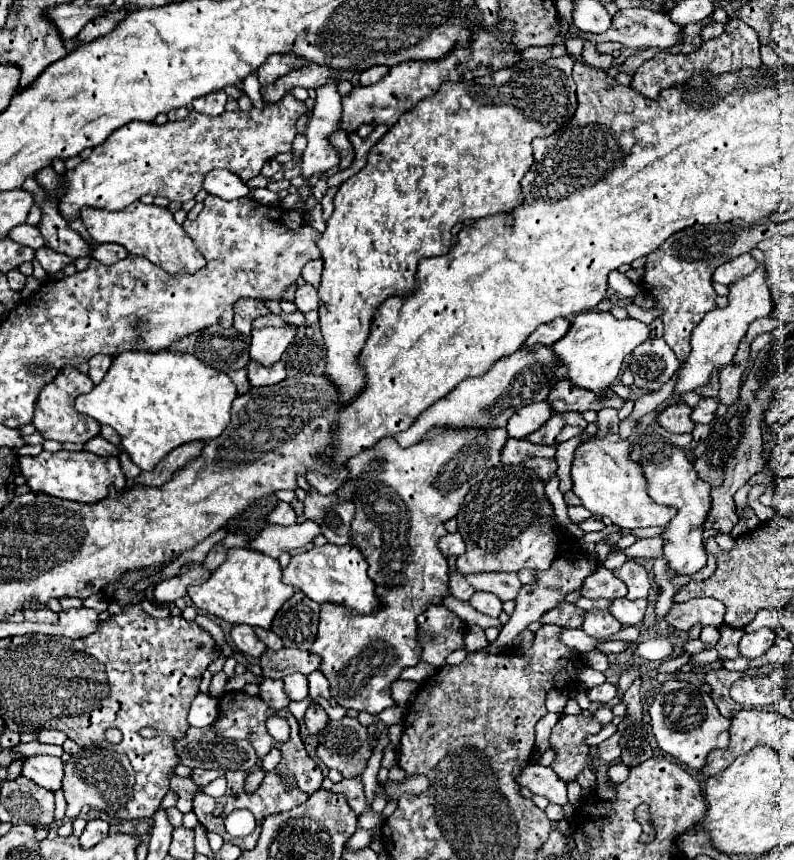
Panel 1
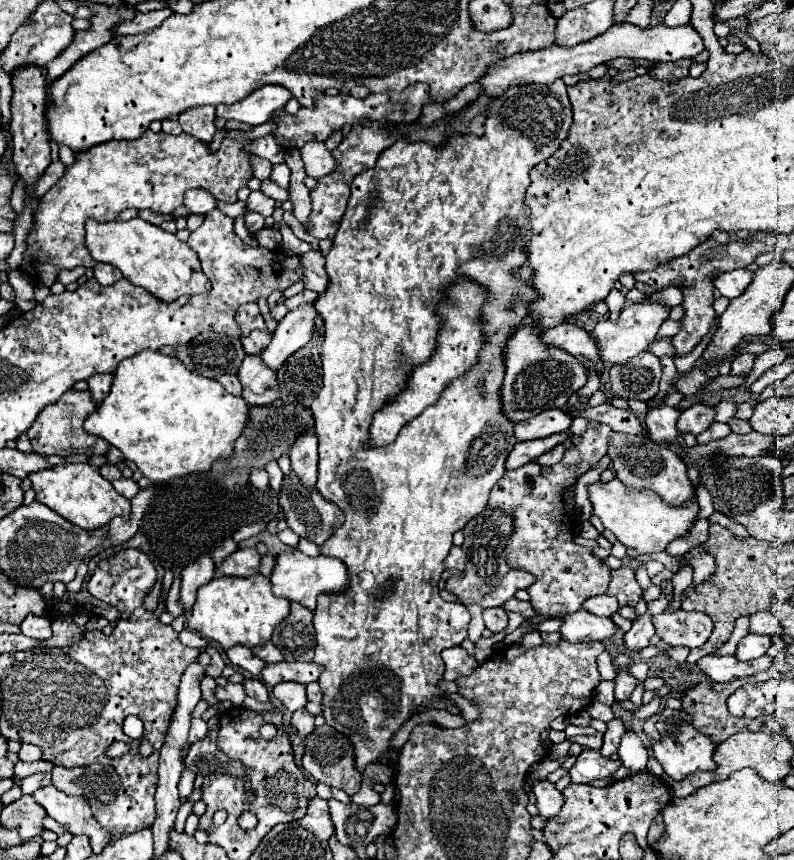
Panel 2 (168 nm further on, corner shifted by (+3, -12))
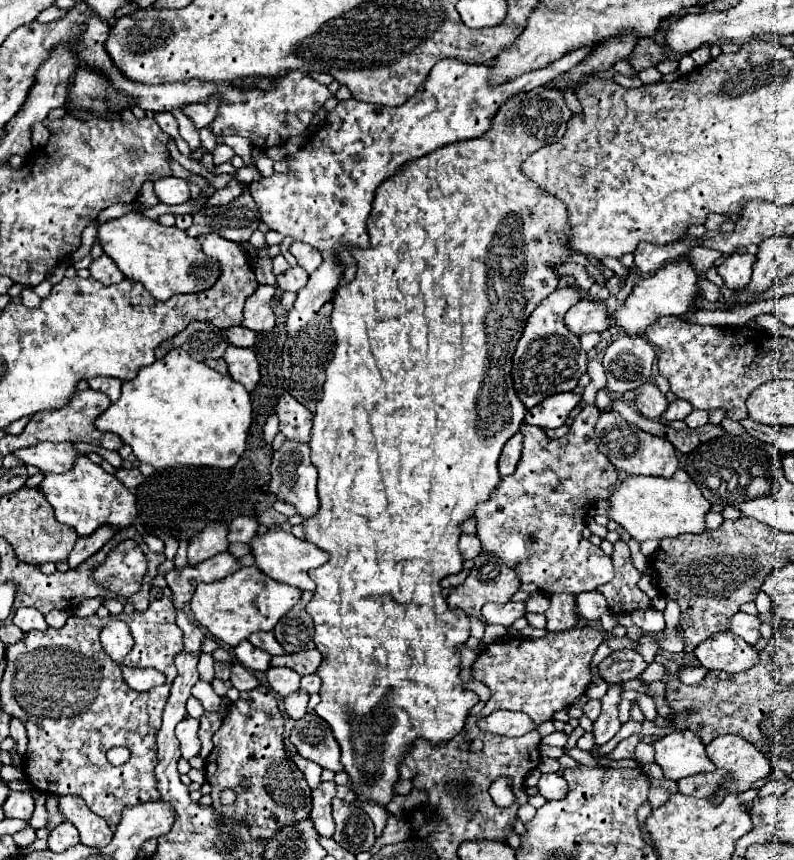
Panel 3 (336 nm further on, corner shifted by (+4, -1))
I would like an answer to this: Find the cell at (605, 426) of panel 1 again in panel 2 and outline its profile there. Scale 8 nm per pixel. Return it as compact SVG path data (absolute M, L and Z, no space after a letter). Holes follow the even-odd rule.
M588 422L588 428L580 434L580 440L564 452L558 464L544 468L538 462L530 462L514 472L506 472L488 496L486 508L514 518L514 530L504 554L510 568L520 568L534 574L536 580L526 590L530 594L530 604L538 608L540 616L576 612L584 600L606 594L612 580L612 570L606 562L596 558L588 548L578 546L574 542L576 530L566 528L566 516L574 514L574 486L584 472L594 468L598 460L606 456L608 436L610 426Z

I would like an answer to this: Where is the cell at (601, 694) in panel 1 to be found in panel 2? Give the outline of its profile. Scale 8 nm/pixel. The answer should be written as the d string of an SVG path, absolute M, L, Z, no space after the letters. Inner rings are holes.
M596 700L588 706L588 714L590 714L590 718L602 720L602 722L610 722L610 720L614 718L612 708L610 708L610 706L606 706L606 704L600 704L600 702L596 702Z

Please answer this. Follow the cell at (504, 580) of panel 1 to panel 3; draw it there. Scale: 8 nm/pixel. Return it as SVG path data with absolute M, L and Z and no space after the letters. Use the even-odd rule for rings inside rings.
M535 591L529 595L529 599L525 601L525 607L529 613L545 613L549 607L549 595L543 591Z

